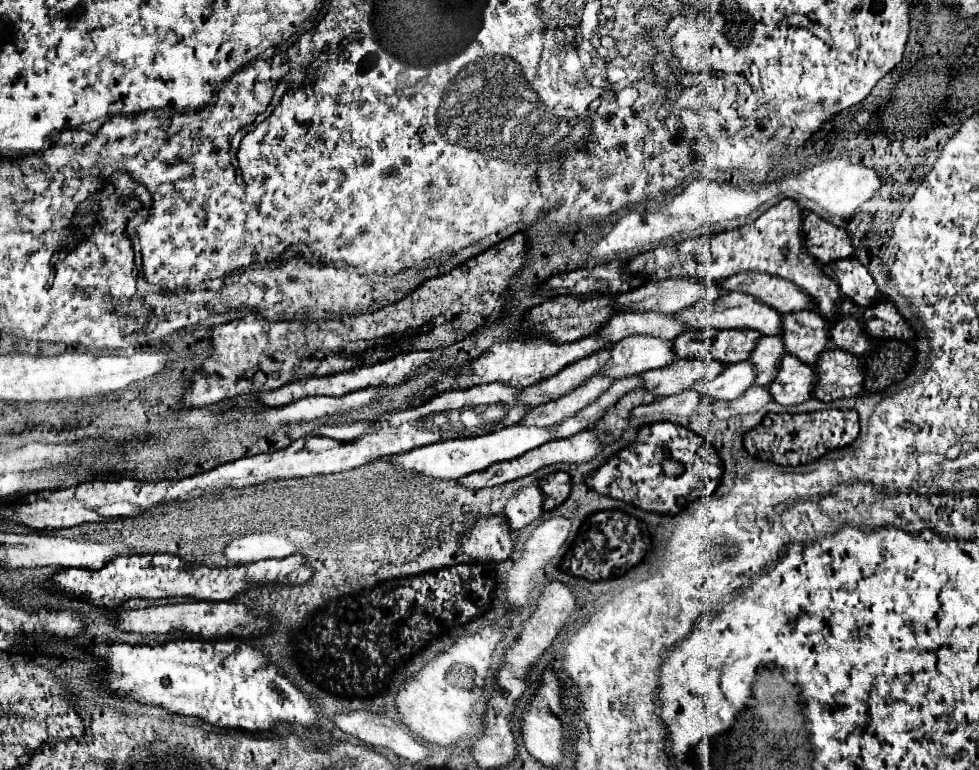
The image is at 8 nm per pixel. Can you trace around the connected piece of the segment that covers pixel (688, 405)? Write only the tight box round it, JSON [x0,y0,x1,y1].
[632,389,702,417]

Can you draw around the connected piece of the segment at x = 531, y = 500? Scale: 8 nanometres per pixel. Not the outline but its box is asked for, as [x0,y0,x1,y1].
[504,485,544,531]

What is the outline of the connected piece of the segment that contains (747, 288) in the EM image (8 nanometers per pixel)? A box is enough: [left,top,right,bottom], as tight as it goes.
[720,273,816,313]

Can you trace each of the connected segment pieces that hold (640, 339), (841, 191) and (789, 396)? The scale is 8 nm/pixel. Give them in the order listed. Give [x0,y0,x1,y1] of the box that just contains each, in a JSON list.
[[602,335,678,379],[800,159,882,219],[768,353,816,405]]

